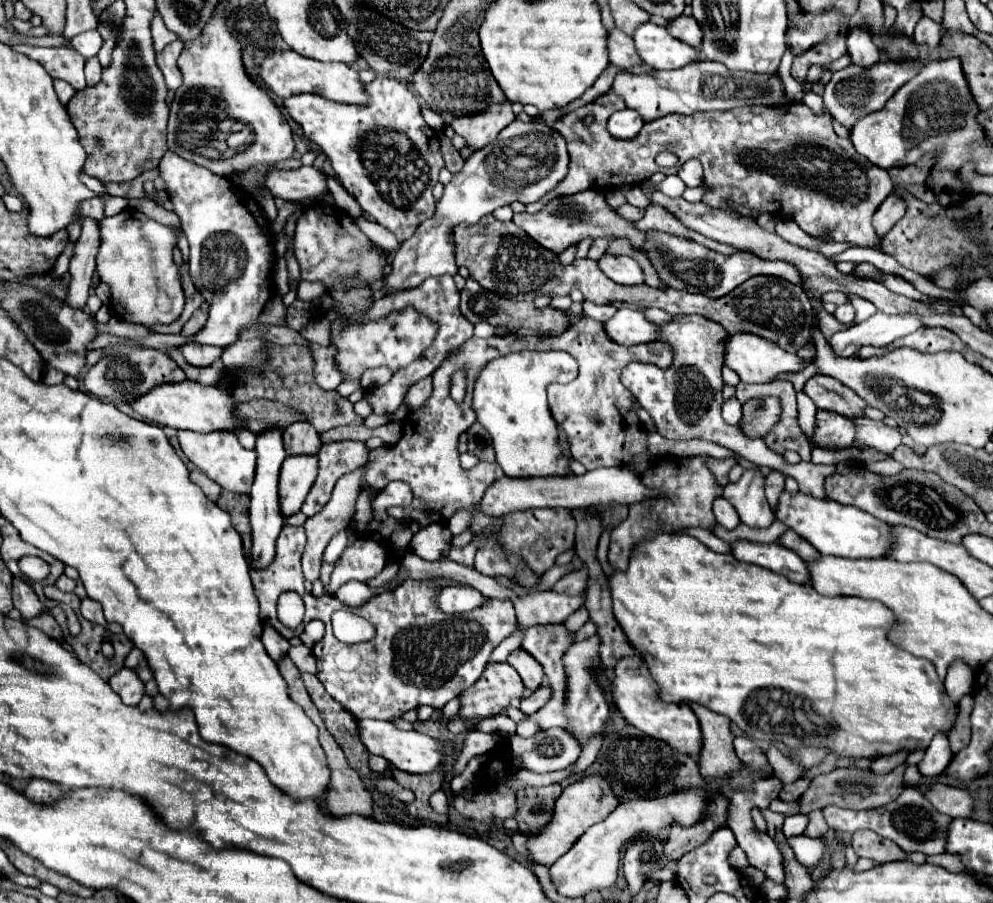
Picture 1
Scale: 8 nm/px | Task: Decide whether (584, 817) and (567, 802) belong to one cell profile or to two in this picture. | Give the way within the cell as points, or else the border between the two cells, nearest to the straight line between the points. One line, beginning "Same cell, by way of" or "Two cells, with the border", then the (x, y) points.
Same cell, by way of (576, 809)

